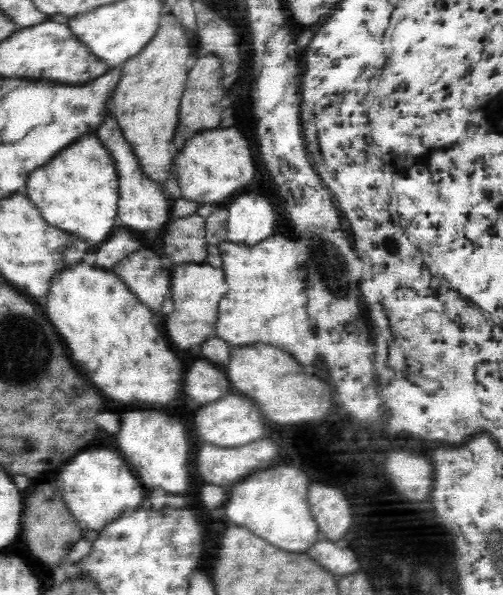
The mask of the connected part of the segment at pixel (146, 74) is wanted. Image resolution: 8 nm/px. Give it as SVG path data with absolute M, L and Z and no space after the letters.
M172 14L161 16L157 34L150 44L123 63L122 76L110 100L110 112L116 116L126 143L132 146L134 158L138 159L144 174L162 189L174 168L176 150L170 148L173 148L172 136L178 122L178 106L185 90L186 74L189 72L186 60L191 51L184 28L178 20Z

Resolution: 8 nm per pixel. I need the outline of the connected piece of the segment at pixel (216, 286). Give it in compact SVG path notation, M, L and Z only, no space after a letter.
M207 262L176 265L171 273L169 289L174 309L166 316L164 328L166 328L166 336L170 336L170 340L174 340L176 348L188 350L190 346L202 344L214 336L218 302L228 292L228 286L224 282L222 270L212 267Z

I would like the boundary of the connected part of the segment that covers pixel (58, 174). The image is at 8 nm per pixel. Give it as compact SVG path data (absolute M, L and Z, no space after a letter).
M81 136L66 150L54 156L50 164L30 172L24 193L33 201L48 224L78 236L93 248L112 234L117 218L118 175L108 150L94 136Z

